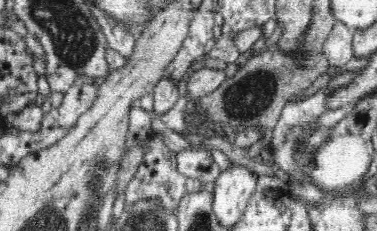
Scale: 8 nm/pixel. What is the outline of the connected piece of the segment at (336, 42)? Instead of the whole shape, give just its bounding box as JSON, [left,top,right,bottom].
[323,22,354,66]

